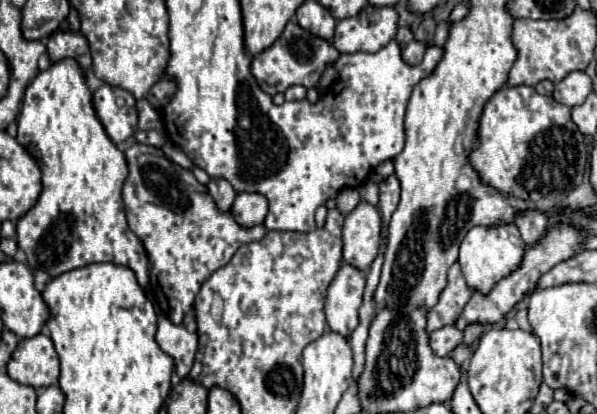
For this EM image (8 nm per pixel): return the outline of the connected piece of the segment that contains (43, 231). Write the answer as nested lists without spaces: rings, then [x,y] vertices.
[[[60,60],[46,72],[40,72],[24,92],[24,106],[18,118],[16,140],[34,156],[42,172],[42,194],[32,210],[28,210],[16,224],[18,248],[26,254],[30,270],[44,270],[50,278],[58,278],[74,268],[84,268],[96,262],[112,262],[130,268],[136,274],[138,284],[148,286],[148,256],[142,242],[132,234],[126,224],[124,202],[120,196],[124,178],[128,174],[124,154],[104,132],[94,106],[92,94],[86,86],[86,78],[80,66],[72,60]]]

